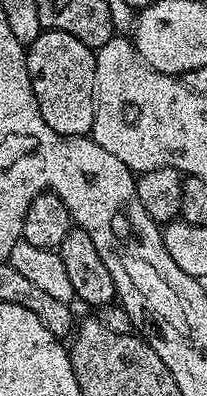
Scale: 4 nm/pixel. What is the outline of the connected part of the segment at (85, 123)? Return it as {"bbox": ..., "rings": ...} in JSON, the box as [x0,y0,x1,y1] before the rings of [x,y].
{"bbox":[25,29,97,137],"rings":[[[46,29],[37,36],[35,43],[27,47],[25,58],[27,71],[31,75],[31,87],[35,91],[35,99],[47,127],[72,137],[92,134],[97,62],[94,50],[75,39],[75,35],[67,35],[67,31]]]}

